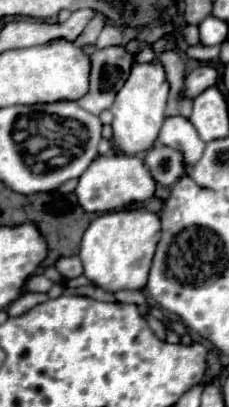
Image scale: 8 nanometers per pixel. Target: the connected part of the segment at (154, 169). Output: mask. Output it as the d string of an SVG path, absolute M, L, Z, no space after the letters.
M154 145L146 157L144 157L146 167L150 169L152 177L156 179L156 183L160 185L174 185L186 171L186 163L184 163L184 155L180 155L180 151L164 147L164 145Z

